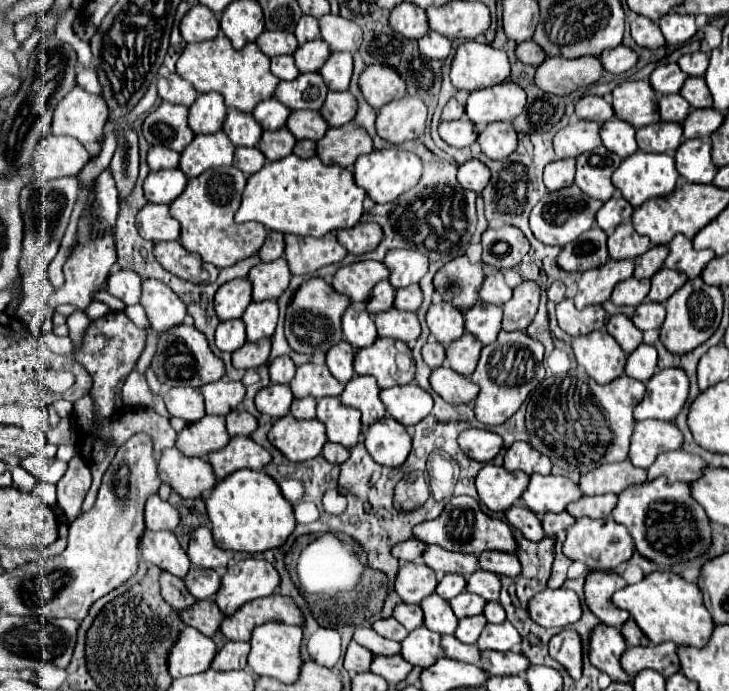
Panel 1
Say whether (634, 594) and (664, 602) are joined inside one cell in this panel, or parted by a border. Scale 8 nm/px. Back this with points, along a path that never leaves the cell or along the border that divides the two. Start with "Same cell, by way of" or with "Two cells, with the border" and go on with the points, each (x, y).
Same cell, by way of (648, 595)

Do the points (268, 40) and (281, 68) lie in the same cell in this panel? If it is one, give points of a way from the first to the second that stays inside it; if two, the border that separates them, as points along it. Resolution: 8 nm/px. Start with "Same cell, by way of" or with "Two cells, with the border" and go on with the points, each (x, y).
Two cells, with the border (270, 58), (283, 55), (293, 56)

